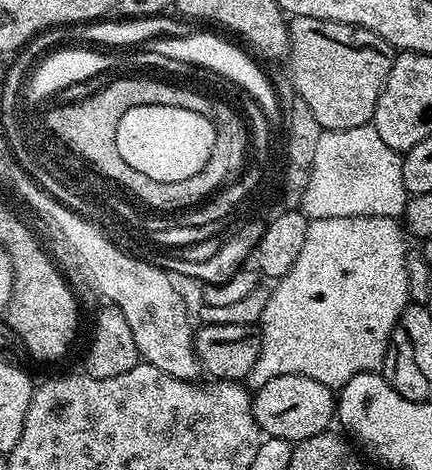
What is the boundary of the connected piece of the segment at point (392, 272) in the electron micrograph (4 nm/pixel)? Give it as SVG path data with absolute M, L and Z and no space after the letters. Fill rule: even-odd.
M349 216L348 218L311 220L300 255L296 257L296 262L292 262L292 270L288 270L288 274L284 274L281 280L273 285L268 298L268 306L264 306L264 314L260 321L258 357L248 377L249 387L257 390L260 386L264 386L264 382L269 382L272 378L280 378L280 374L300 374L316 378L316 382L324 382L324 386L337 390L348 382L348 378L352 378L356 374L378 372L386 361L386 351L390 345L396 322L402 311L411 303L408 269L405 266L408 249L406 240L408 241L408 236L403 225L392 216Z

